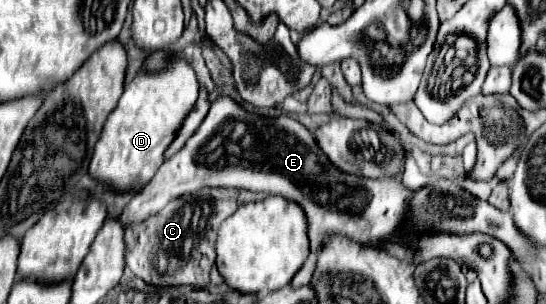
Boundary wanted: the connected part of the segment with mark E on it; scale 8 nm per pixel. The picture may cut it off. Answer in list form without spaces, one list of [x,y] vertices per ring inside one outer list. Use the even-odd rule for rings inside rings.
[[[220,94],[212,102],[202,126],[192,134],[184,148],[158,168],[156,176],[130,198],[122,214],[116,218],[124,228],[128,228],[130,224],[144,222],[162,210],[172,198],[178,198],[186,192],[196,192],[204,186],[246,188],[252,192],[262,190],[268,194],[280,194],[298,202],[306,210],[310,256],[292,278],[296,288],[310,282],[318,254],[328,234],[340,234],[356,242],[372,244],[388,240],[398,232],[406,214],[406,200],[412,194],[396,178],[370,180],[336,170],[336,166],[328,162],[326,154],[318,150],[314,134],[296,118],[288,114],[278,118],[258,116],[248,112],[232,96]]]

